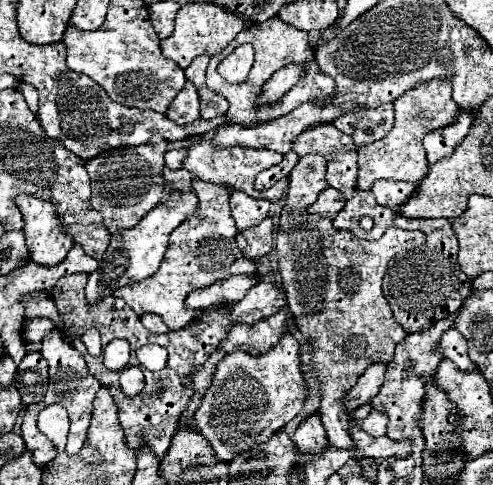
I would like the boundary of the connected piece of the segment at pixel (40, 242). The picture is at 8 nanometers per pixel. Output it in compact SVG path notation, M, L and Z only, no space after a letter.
M19 194L13 202L21 210L25 222L23 232L31 260L41 266L57 266L63 262L75 240L65 234L55 206L29 194Z

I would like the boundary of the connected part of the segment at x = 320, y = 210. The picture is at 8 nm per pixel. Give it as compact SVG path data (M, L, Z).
M327 188L319 194L317 202L313 206L307 208L309 214L321 214L321 216L327 216L327 218L335 218L337 212L341 212L341 208L345 206L345 198L339 190L335 188Z

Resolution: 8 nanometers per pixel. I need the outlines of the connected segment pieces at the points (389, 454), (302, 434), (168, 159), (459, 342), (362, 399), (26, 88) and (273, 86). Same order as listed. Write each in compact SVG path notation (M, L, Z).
M351 422L351 434L353 434L353 442L357 442L357 450L367 458L375 458L375 460L407 458L413 452L413 444L409 440L393 442L389 436L373 438L363 430L357 430L355 422Z
M311 414L305 416L293 436L293 444L301 454L321 454L327 448L325 428L321 420L311 418Z
M181 148L181 150L169 150L167 154L165 154L165 164L169 166L169 168L183 168L183 162L185 162L185 158L187 158L187 150L185 148Z
M455 328L447 330L445 338L441 338L441 352L445 358L449 358L453 364L457 364L459 370L467 372L467 370L475 368L467 354L467 342Z
M377 364L377 366L369 366L369 370L365 370L365 374L361 374L361 378L357 380L355 388L351 388L345 398L343 398L343 406L347 412L357 410L359 406L371 402L371 398L377 396L381 384L383 384L383 374L385 374L385 364Z
M19 84L19 92L25 96L27 106L31 108L31 112L37 114L37 108L39 108L39 94L37 94L37 90L33 86L29 86L29 84Z
M287 66L277 70L277 74L273 74L273 78L269 82L265 82L265 90L261 94L261 104L271 102L275 98L279 98L281 94L285 94L287 90L291 90L297 84L297 78L301 78L303 70L301 66Z

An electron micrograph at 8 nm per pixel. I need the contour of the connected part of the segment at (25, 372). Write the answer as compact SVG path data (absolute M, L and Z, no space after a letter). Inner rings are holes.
M27 354L17 366L17 390L25 404L39 404L45 398L49 384L47 362L43 356Z

